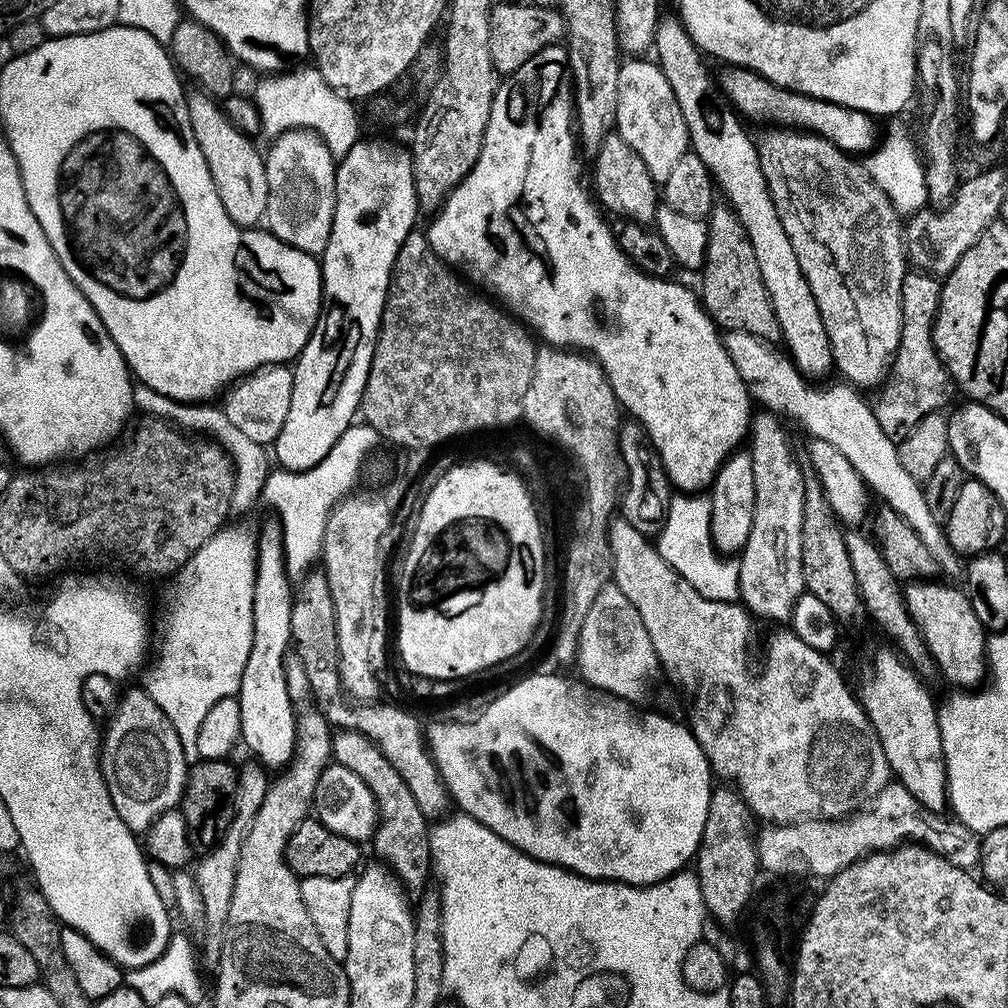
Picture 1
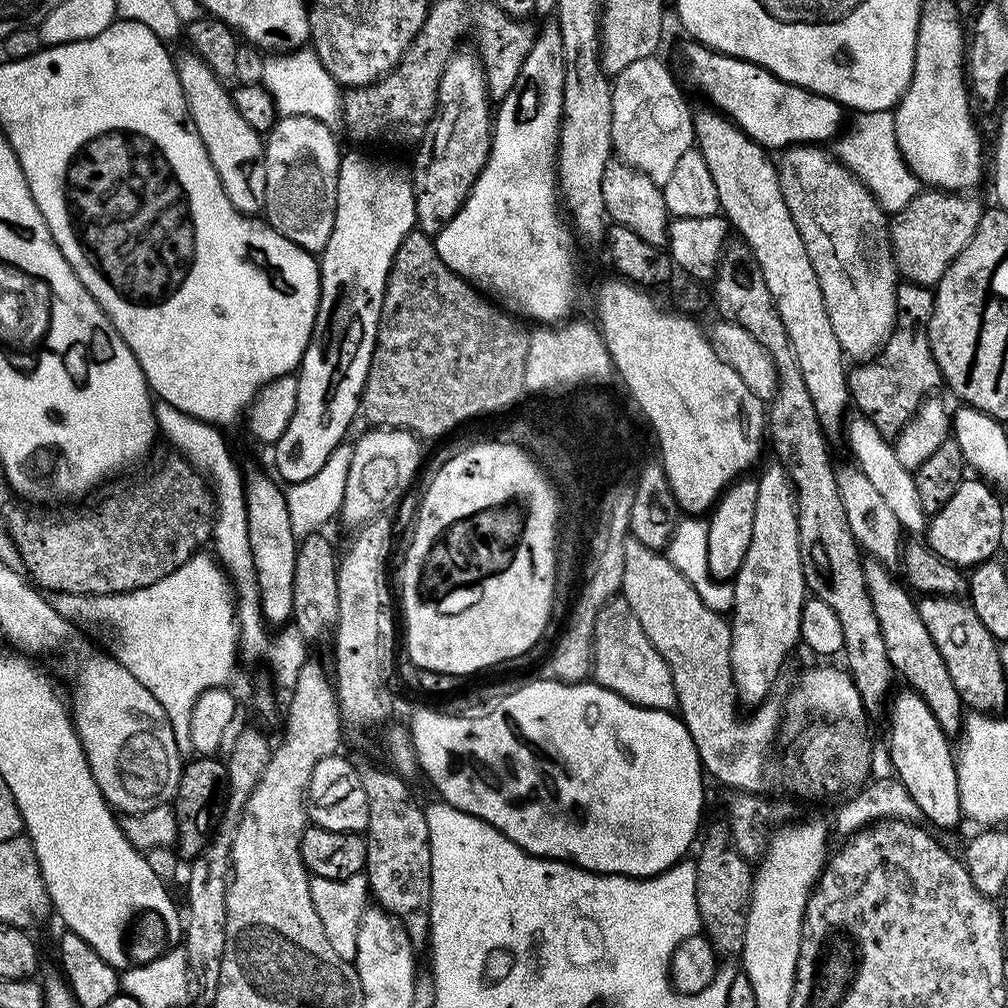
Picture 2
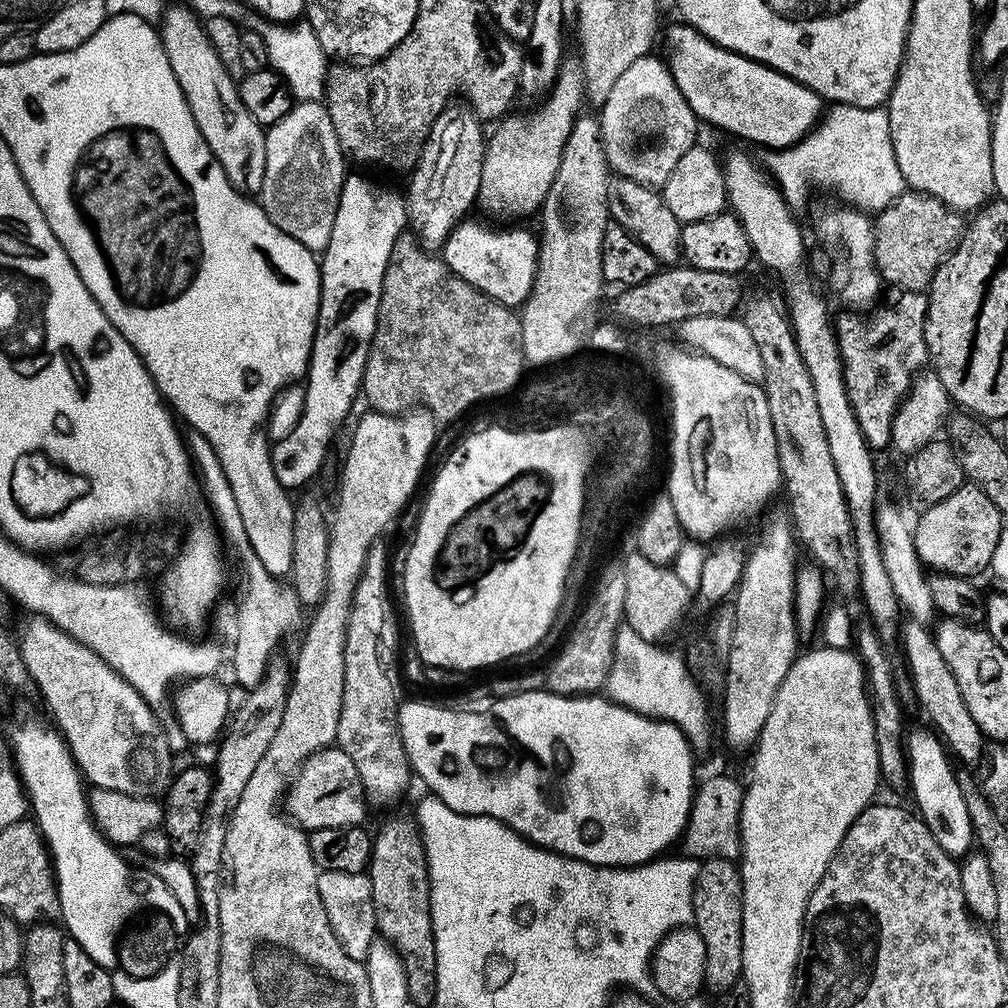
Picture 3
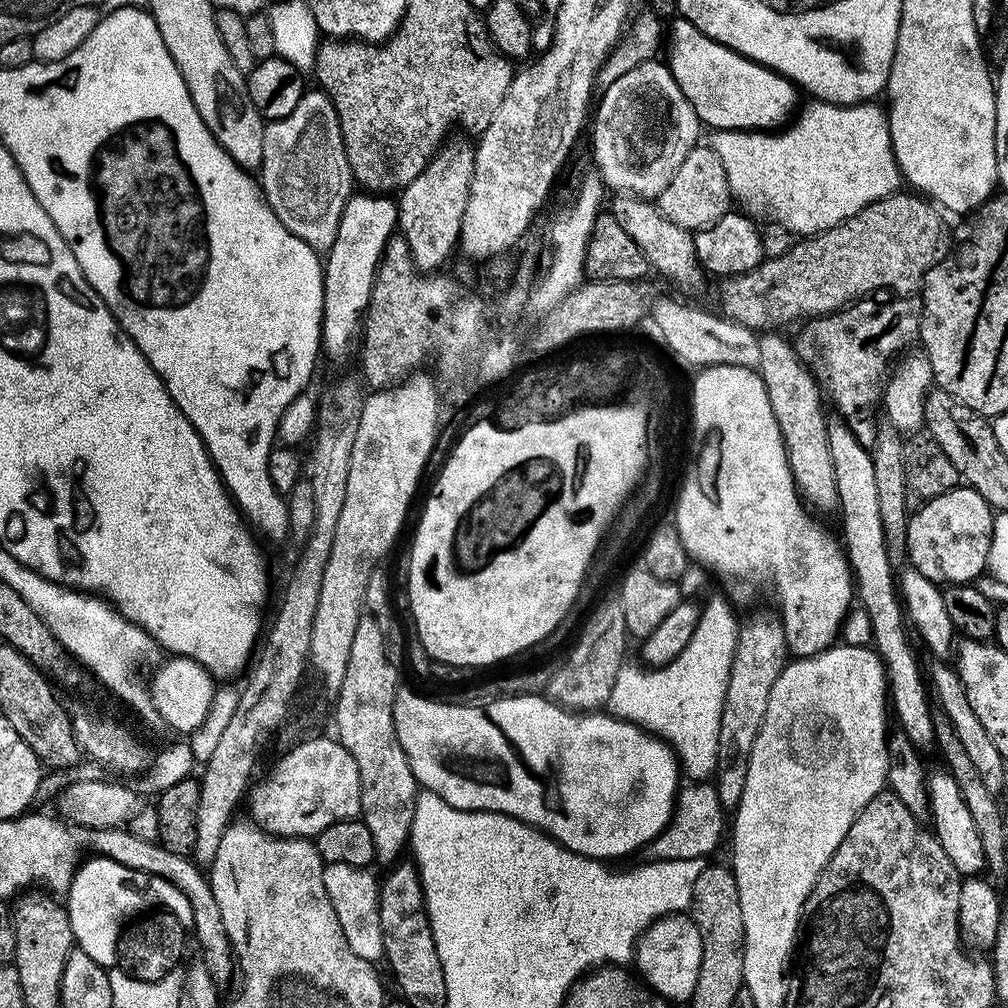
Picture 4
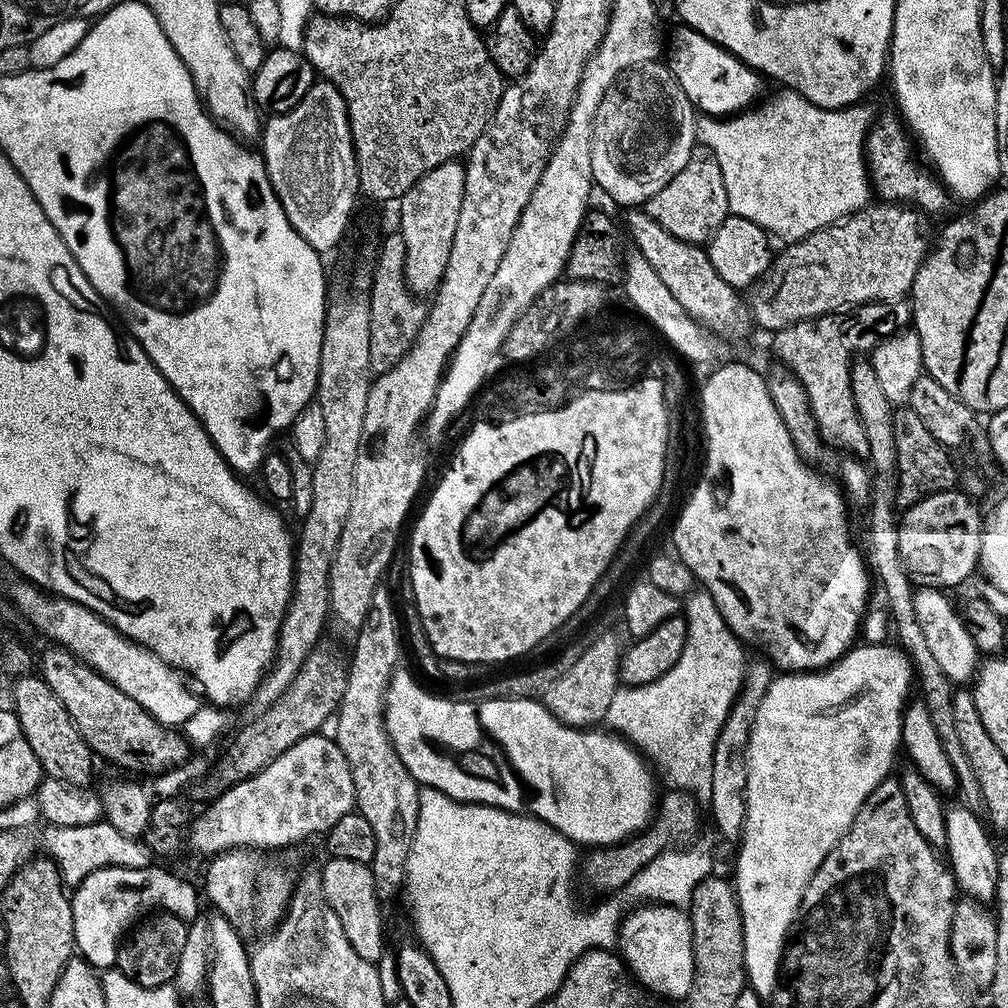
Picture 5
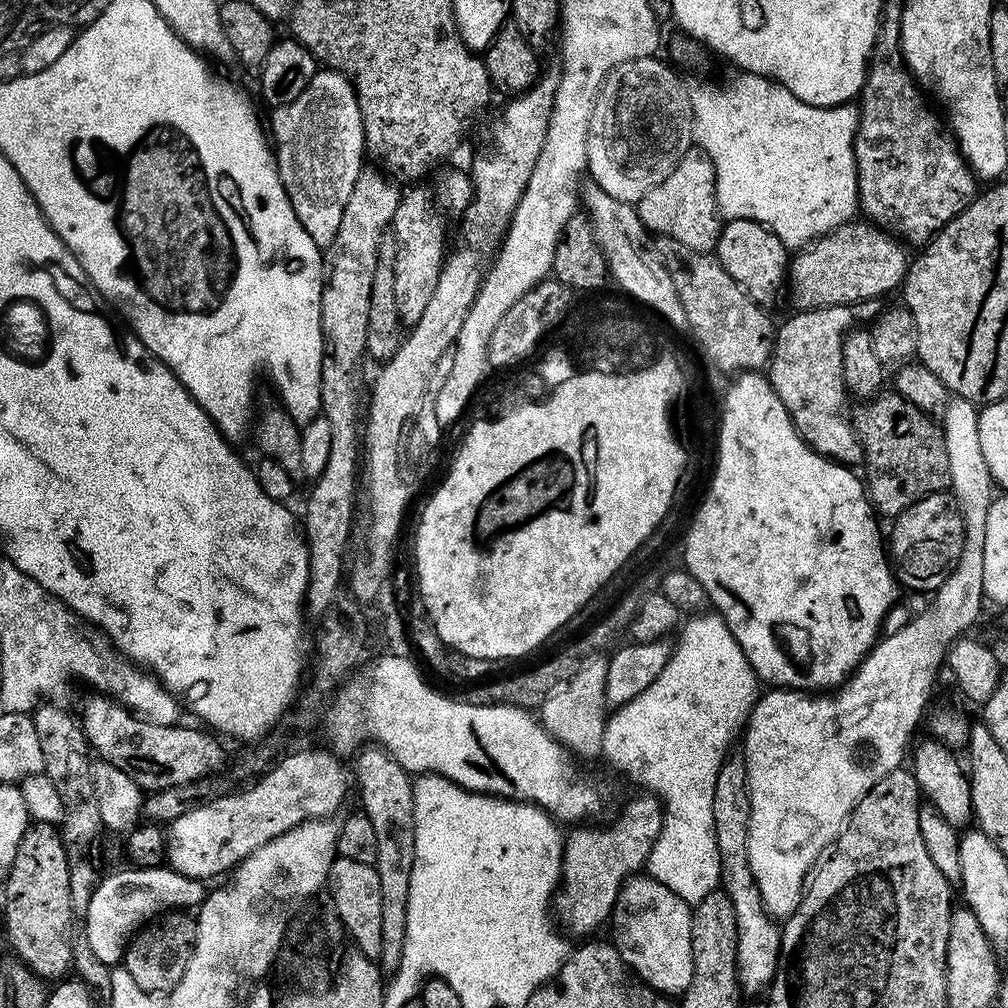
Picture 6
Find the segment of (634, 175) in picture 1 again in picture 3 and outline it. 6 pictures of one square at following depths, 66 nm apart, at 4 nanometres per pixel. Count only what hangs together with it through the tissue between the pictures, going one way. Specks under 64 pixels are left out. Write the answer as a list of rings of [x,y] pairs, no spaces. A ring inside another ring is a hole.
[[[613,175],[608,182],[606,202],[611,223],[622,226],[622,230],[629,232],[638,242],[642,242],[642,246],[646,246],[646,250],[654,254],[657,265],[672,266],[681,259],[682,221],[674,218],[670,206],[666,206],[663,195],[655,187],[634,182],[625,176]]]

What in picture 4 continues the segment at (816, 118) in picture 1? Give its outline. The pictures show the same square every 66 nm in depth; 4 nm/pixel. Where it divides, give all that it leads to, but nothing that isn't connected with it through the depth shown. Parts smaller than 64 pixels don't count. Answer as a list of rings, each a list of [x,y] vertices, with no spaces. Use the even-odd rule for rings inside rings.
[[[676,18],[669,24],[672,25],[666,28],[666,63],[674,74],[674,82],[686,94],[686,102],[694,106],[701,125],[709,124],[709,129],[721,132],[751,132],[776,130],[789,123],[798,108],[798,89],[792,81],[773,68],[756,64],[725,44],[711,40],[689,20]]]

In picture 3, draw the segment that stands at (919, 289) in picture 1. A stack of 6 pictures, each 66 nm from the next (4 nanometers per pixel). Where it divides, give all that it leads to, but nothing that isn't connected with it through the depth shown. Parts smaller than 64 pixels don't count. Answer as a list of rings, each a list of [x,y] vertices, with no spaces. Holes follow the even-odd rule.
[[[899,290],[891,294],[893,296],[888,304],[881,303],[871,313],[873,316],[869,324],[859,324],[852,314],[837,315],[834,320],[836,341],[840,344],[840,357],[844,363],[846,394],[850,398],[854,418],[858,418],[864,440],[872,450],[887,449],[891,445],[894,414],[901,400],[907,396],[912,381],[929,363],[924,333],[924,319],[928,313],[927,295]]]

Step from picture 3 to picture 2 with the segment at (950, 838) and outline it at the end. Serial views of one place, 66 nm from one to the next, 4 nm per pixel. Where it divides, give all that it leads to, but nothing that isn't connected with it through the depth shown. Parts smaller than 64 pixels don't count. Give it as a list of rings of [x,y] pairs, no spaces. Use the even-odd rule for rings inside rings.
[[[911,690],[903,691],[897,691],[891,697],[890,711],[886,716],[891,771],[902,782],[902,786],[906,786],[910,798],[914,798],[914,806],[918,806],[921,817],[925,821],[928,819],[927,823],[933,829],[952,828],[962,820],[953,745],[948,745],[951,744],[949,736],[942,726],[938,726],[938,718],[930,714],[930,706],[922,702],[919,694]]]

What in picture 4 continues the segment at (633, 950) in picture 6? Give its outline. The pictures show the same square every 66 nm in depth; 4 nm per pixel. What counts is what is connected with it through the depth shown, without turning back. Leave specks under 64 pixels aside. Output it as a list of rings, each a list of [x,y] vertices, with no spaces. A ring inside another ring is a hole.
[[[691,915],[663,916],[645,929],[636,941],[635,964],[635,971],[642,977],[643,983],[657,996],[663,996],[669,1002],[691,1001],[694,986],[698,986],[698,970],[702,966],[702,934],[698,934],[698,926]]]

